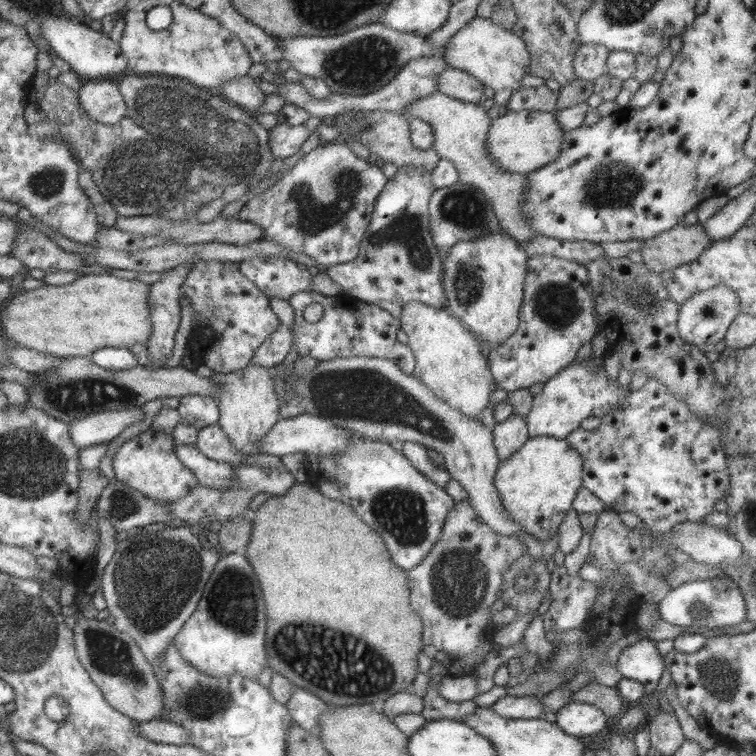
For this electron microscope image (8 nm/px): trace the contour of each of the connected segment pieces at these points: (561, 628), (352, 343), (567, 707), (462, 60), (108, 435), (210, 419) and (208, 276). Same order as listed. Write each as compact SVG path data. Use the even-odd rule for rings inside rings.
M550 566L551 576L548 584L546 603L542 610L542 629L547 632L565 632L565 630L579 629L587 624L589 609L593 606L597 596L597 587L590 581L581 580L578 574L569 576L563 566Z
M315 291L292 294L286 302L293 310L293 322L289 327L292 331L292 346L298 356L308 356L319 361L350 356L386 358L392 360L401 372L413 374L415 359L411 349L395 339L399 326L398 318L393 318L377 305L342 293L325 296ZM310 302L318 302L322 306L321 318L313 323L305 321L301 316L303 308Z
M569 701L562 708L557 710L554 723L564 731L575 737L589 737L591 734L599 732L606 723L606 715L595 706Z
M471 18L447 39L441 52L447 65L464 70L494 92L507 89L510 92L519 90L519 82L528 74L530 63L524 42L489 19Z
M132 404L130 408L88 414L85 418L73 420L67 425L69 440L77 448L108 444L125 428L141 422L143 415L144 410Z
M200 394L181 396L176 410L180 418L185 419L197 431L210 425L217 425L220 415L217 400Z
M197 260L184 278L181 290L193 309L191 325L196 324L190 328L186 344L189 355L185 363L191 367L203 364L214 372L223 374L235 372L250 362L250 358L261 341L265 336L271 334L279 324L277 316L269 308L267 296L253 282L243 276L237 263Z

